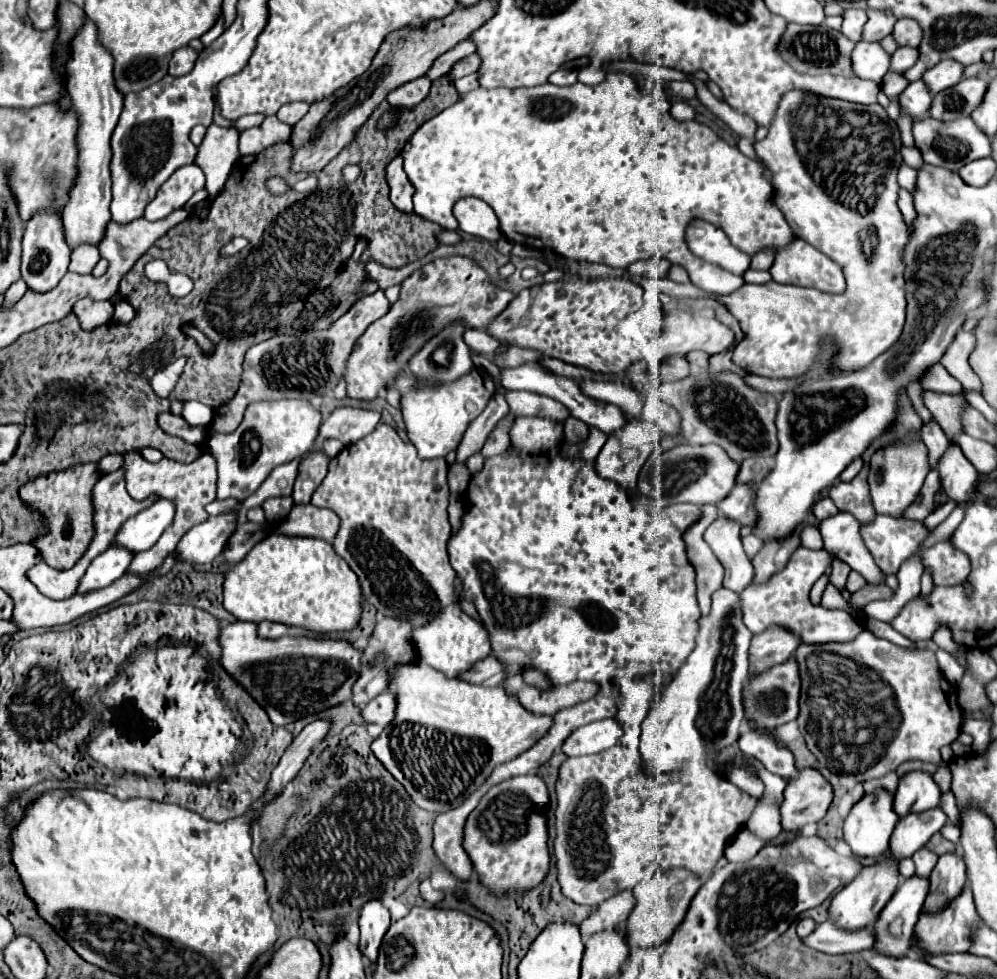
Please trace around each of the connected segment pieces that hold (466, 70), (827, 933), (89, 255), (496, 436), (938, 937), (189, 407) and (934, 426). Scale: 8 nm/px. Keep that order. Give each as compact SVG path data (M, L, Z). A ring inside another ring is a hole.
M470 55L468 59L462 59L460 63L456 63L456 67L452 67L452 79L460 79L464 75L470 75L470 73L476 73L480 69L480 55Z
M824 921L816 931L804 939L804 943L812 949L824 951L824 953L850 953L850 951L864 951L874 949L874 933L872 929L860 929L860 931L840 931L834 921Z
M78 247L76 251L72 251L72 261L70 261L70 271L80 273L80 275L88 275L92 273L92 269L96 267L96 263L100 261L100 253L96 247Z
M510 413L510 415L506 415L498 425L496 425L496 429L492 431L492 435L490 435L490 439L484 443L484 447L482 447L482 457L484 459L490 459L490 457L494 457L494 455L500 455L500 453L504 453L508 447L510 447L510 435L508 435L508 431L510 431L510 427L512 427L512 421L514 421L514 415Z
M964 885L964 889L960 891L960 895L948 903L946 909L938 911L938 913L926 913L922 911L918 923L916 923L916 929L914 929L914 935L918 937L918 945L924 947L926 951L932 951L932 953L964 953L968 951L972 939L970 939L970 929L978 927L980 925L980 917L974 909L974 903L972 903L972 891L968 885Z
M187 401L184 403L184 409L182 412L183 418L191 426L204 426L206 427L208 423L212 422L213 410L208 406L197 402L197 401Z
M934 419L928 425L924 425L922 431L924 431L922 441L924 441L926 449L928 449L930 469L936 469L938 467L938 461L942 459L942 455L948 449L948 439L944 439L944 431L940 431L940 427L938 427L938 423Z

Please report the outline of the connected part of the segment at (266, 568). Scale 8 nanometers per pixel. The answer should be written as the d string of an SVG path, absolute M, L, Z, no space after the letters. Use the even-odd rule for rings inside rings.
M268 535L226 575L224 609L238 621L258 623L266 619L328 635L352 631L358 625L362 589L356 573L332 551L330 543L308 537Z

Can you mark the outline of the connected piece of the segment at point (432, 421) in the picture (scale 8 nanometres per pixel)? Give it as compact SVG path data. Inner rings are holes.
M472 371L456 383L448 383L448 387L416 389L414 385L416 379L412 379L408 373L396 381L396 387L402 391L402 415L408 429L408 439L416 447L420 459L446 457L450 451L454 451L460 445L468 425L484 411L496 391L494 379L484 371Z

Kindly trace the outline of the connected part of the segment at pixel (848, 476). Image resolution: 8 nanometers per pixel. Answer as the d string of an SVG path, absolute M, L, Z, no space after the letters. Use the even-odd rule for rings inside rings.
M861 458L855 459L850 465L840 474L840 480L850 481L852 480L862 469L863 460Z

